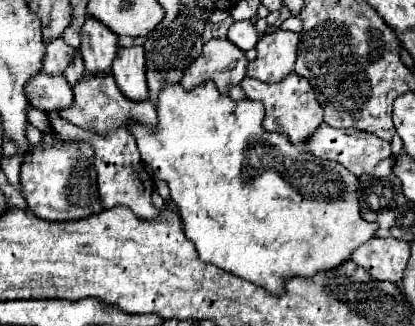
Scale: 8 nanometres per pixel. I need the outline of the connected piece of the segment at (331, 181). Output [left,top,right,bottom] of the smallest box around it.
[130,82,378,296]

